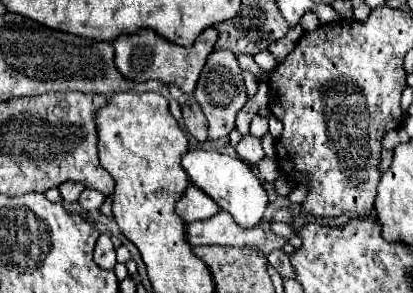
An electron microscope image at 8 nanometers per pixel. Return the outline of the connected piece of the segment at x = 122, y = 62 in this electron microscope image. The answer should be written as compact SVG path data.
M207 28L199 34L197 42L191 48L177 46L173 42L167 42L159 34L155 36L153 30L141 30L131 36L119 36L113 42L115 48L115 66L127 80L131 82L147 82L147 80L159 80L163 84L175 84L185 94L193 94L197 78L207 62L207 56L213 52L217 42L217 28Z

